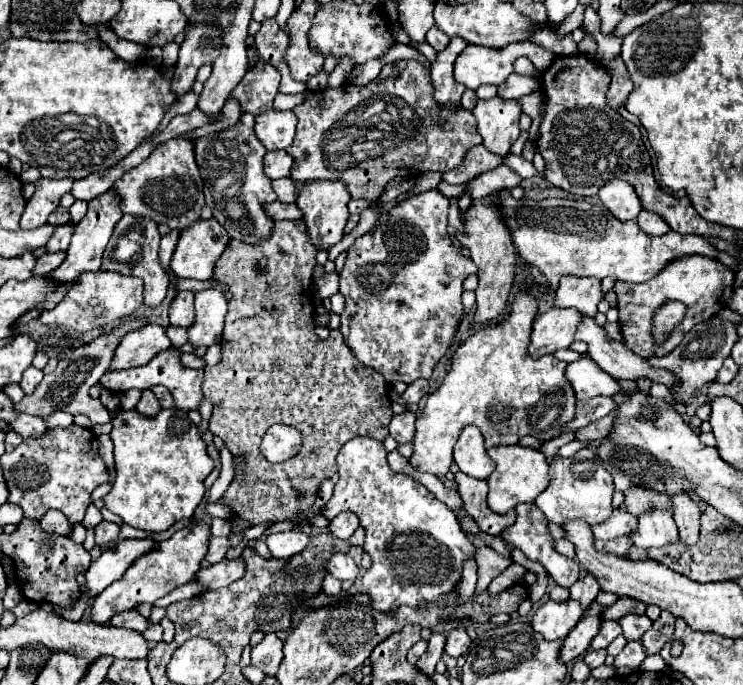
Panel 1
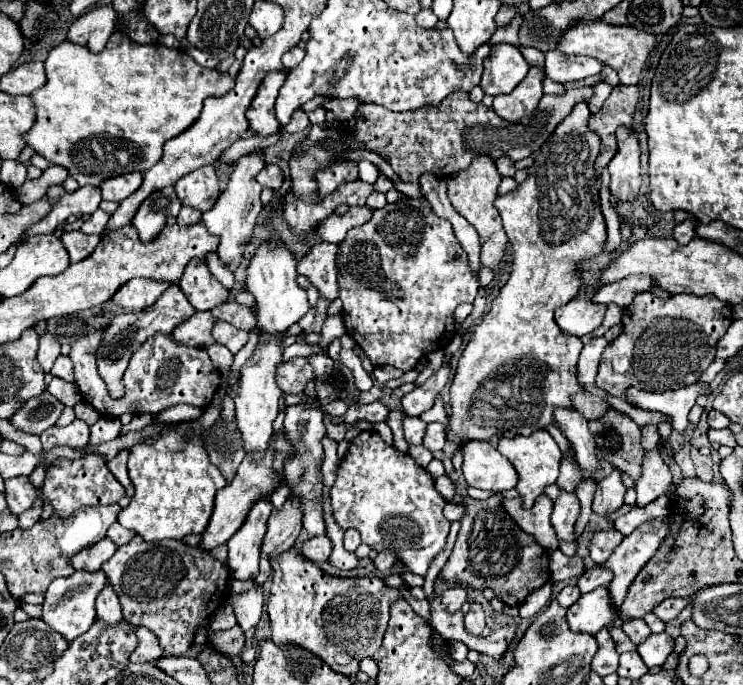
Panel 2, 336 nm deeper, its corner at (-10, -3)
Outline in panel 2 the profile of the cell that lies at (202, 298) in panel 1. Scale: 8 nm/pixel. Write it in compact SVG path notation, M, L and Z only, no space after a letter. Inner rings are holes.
M258 152L244 154L236 162L234 174L230 174L228 186L220 194L216 206L212 210L208 210L208 212L202 214L202 220L204 220L206 228L212 234L220 236L218 256L228 266L228 270L232 270L232 272L240 266L242 256L244 256L244 250L246 250L246 242L244 240L250 240L252 238L254 228L256 228L256 222L258 222L258 214L262 212L262 202L260 202L260 190L262 190L262 186L256 182L256 174L264 166L266 166L266 162L264 162L264 156L262 154L258 154Z

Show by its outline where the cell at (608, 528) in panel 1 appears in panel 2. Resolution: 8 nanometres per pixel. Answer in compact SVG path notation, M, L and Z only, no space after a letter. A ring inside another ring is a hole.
M612 470L612 474L600 480L596 486L592 510L606 518L608 514L616 512L624 504L624 494L626 494L626 486L622 482L622 472Z

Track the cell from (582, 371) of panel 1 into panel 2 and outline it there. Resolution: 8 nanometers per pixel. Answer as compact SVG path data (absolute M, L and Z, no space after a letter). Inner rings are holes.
M696 382L696 384L690 384L686 388L666 390L662 394L628 388L626 394L628 394L628 400L634 406L642 408L642 410L656 410L656 412L672 416L672 430L682 434L688 428L688 412L690 412L690 408L696 404L698 396L710 394L710 386L702 384L702 382Z

